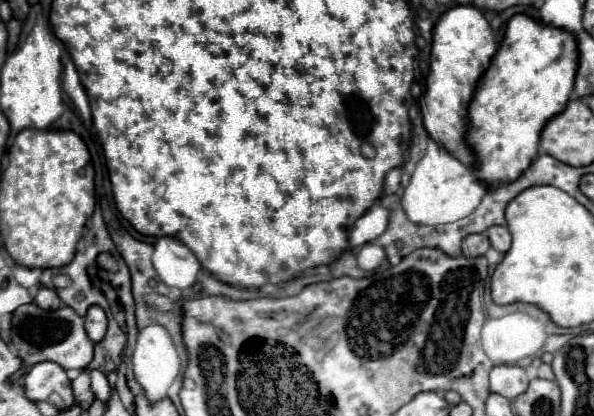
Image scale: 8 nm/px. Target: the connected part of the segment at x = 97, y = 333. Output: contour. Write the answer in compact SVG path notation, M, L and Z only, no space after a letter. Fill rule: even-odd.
M93 305L87 315L85 315L85 329L87 329L87 335L91 341L101 341L107 333L107 317L105 317L105 311L97 305Z

